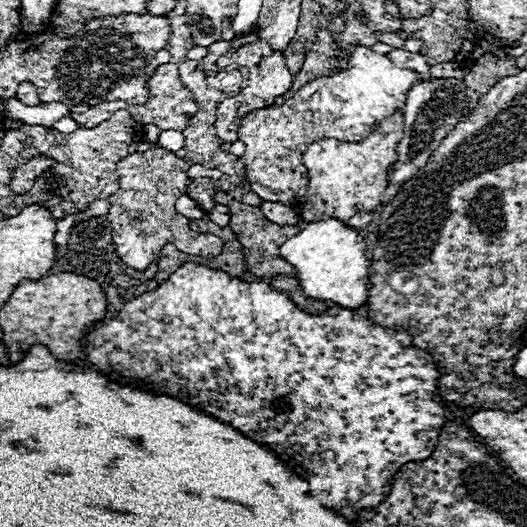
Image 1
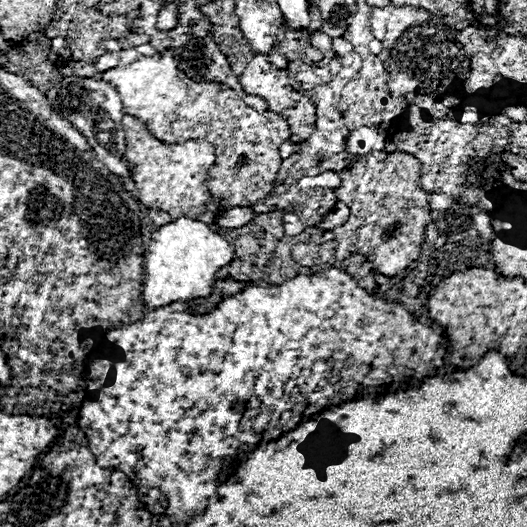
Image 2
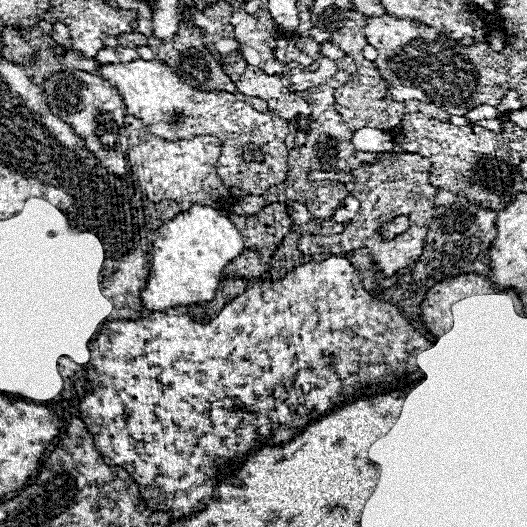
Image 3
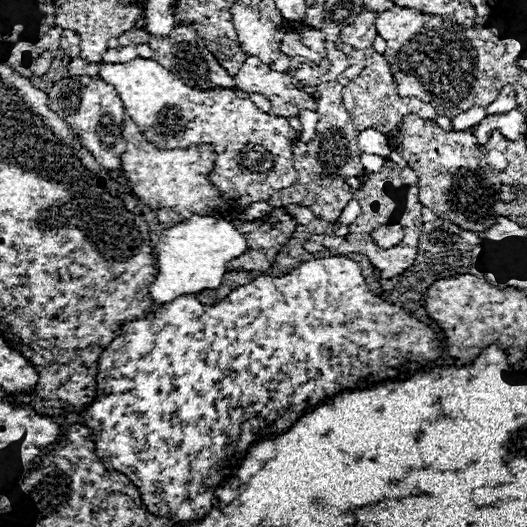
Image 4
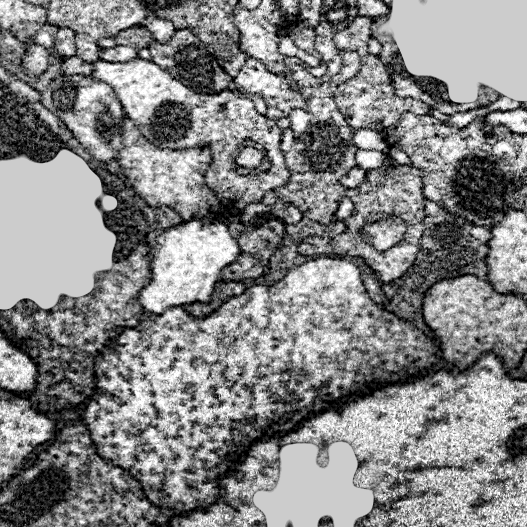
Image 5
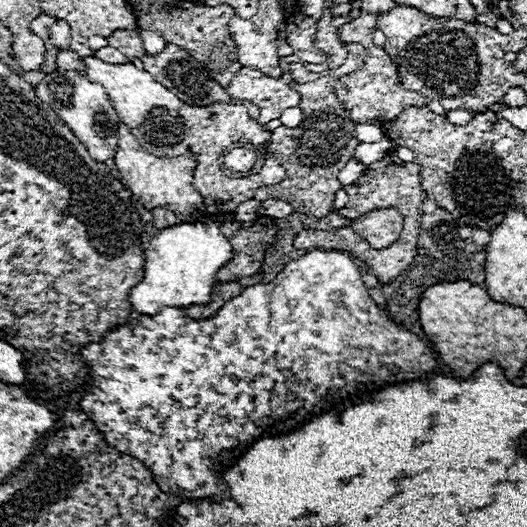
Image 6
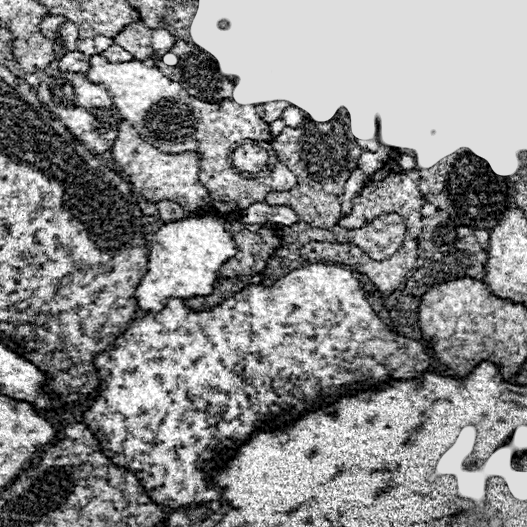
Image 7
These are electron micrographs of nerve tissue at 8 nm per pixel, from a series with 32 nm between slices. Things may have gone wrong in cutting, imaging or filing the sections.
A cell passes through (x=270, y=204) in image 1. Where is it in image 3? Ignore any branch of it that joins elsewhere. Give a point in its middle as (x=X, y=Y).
(x=251, y=205)

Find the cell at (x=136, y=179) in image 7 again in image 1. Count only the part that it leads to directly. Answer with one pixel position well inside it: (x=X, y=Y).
(x=344, y=179)

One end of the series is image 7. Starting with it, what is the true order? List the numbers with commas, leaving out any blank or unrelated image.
7, 6, 5, 4, 3, 2, 1

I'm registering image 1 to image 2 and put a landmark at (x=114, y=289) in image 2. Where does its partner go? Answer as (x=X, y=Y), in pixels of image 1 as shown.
(x=399, y=294)

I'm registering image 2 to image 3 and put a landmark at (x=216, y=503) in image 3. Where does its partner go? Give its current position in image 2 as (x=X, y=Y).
(x=218, y=503)

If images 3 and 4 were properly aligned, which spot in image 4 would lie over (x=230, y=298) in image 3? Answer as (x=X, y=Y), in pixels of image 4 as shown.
(x=237, y=284)

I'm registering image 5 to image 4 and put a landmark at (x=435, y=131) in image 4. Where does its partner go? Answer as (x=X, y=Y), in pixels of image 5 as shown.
(x=436, y=127)

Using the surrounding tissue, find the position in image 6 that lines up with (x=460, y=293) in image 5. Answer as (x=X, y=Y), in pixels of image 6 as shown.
(x=456, y=299)

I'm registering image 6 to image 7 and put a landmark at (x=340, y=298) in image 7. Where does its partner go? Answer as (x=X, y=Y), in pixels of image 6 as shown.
(x=342, y=287)

